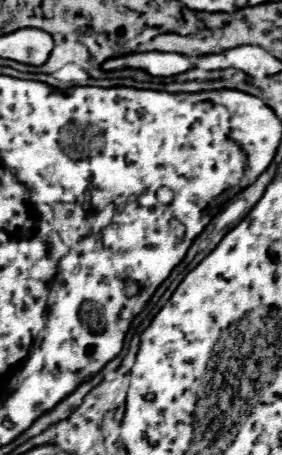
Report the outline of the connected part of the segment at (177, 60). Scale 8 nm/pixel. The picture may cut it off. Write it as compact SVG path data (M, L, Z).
M146 52L146 54L130 54L122 58L112 58L102 64L104 70L118 68L142 68L152 76L176 76L190 68L190 60L182 54L166 54L166 52Z

